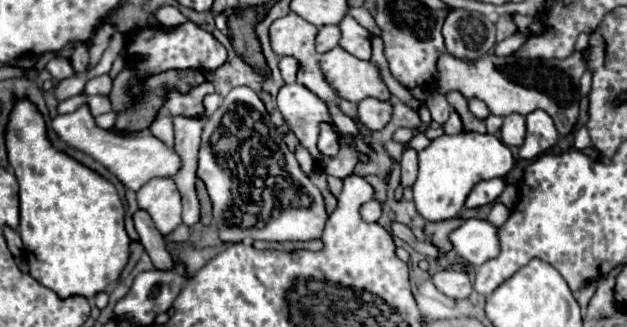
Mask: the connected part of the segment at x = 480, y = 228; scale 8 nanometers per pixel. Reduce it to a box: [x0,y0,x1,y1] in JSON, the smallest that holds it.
[450,219,500,267]

